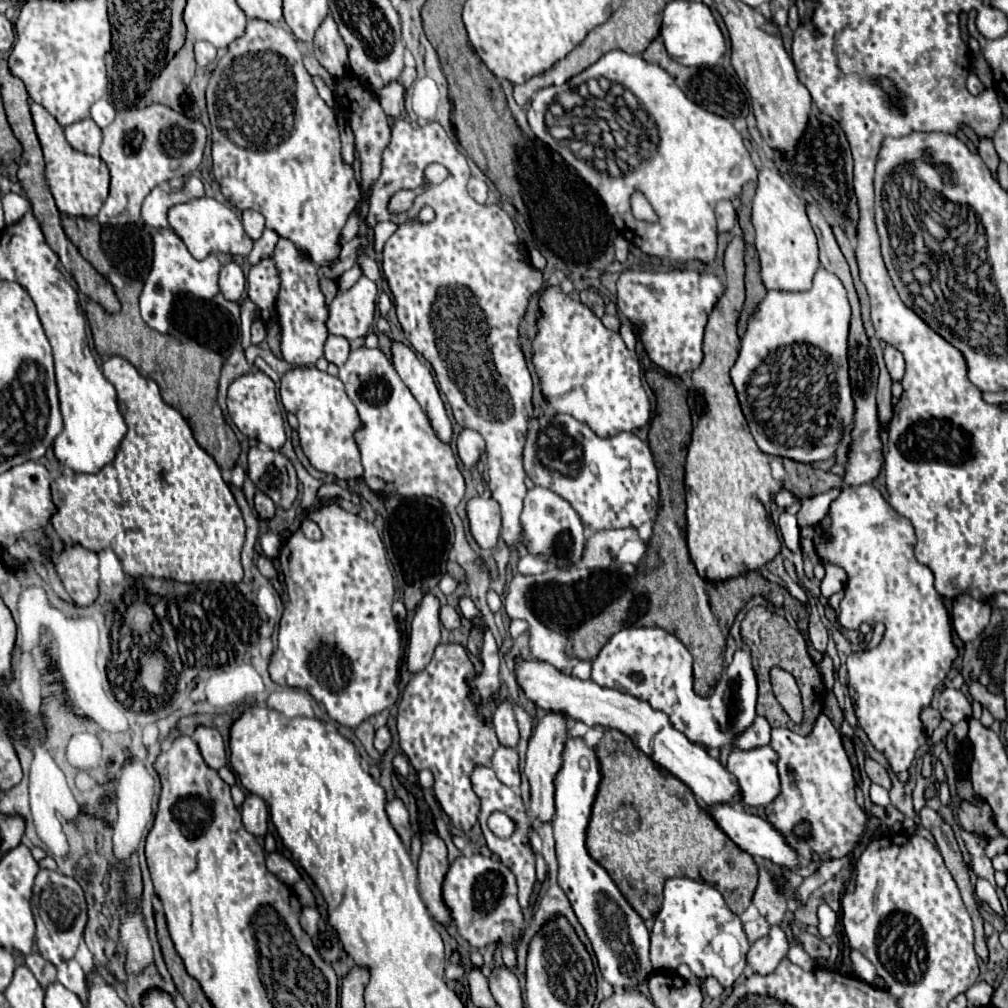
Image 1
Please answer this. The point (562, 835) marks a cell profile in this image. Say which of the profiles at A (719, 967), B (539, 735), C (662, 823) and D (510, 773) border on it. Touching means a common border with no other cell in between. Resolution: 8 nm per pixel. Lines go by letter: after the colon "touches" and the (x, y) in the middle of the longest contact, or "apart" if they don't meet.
A: touches (648, 952)
B: touches (555, 776)
C: touches (587, 846)
D: apart

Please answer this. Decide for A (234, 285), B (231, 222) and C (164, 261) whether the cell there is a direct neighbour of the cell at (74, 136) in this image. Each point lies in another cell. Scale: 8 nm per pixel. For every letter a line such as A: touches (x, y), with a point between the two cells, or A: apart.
A: apart
B: apart
C: apart

